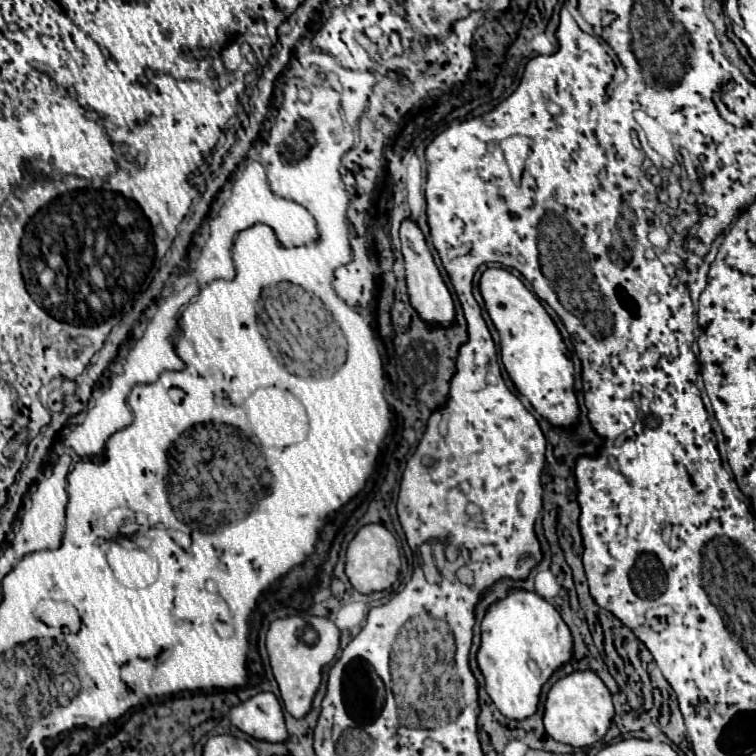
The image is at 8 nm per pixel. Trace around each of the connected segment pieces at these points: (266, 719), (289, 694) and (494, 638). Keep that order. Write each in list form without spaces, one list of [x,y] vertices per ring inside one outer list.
[[[259,693],[233,707],[229,719],[239,731],[255,737],[257,741],[285,743],[289,737],[281,703],[273,693]]]
[[[287,617],[271,623],[267,631],[267,653],[283,705],[293,717],[299,719],[311,711],[313,697],[321,685],[323,667],[331,663],[339,651],[339,635],[337,625],[325,617]]]
[[[519,589],[489,607],[481,631],[477,661],[485,675],[489,697],[507,719],[523,721],[531,717],[537,711],[543,683],[573,657],[573,637],[569,627],[551,603],[537,593]]]

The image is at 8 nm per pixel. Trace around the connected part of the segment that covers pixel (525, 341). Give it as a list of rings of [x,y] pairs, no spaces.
[[[487,269],[481,277],[479,289],[501,339],[503,365],[517,391],[527,397],[533,409],[553,427],[571,429],[579,421],[581,409],[573,387],[573,361],[567,357],[567,345],[553,319],[535,293],[531,293],[519,277],[505,269]]]

